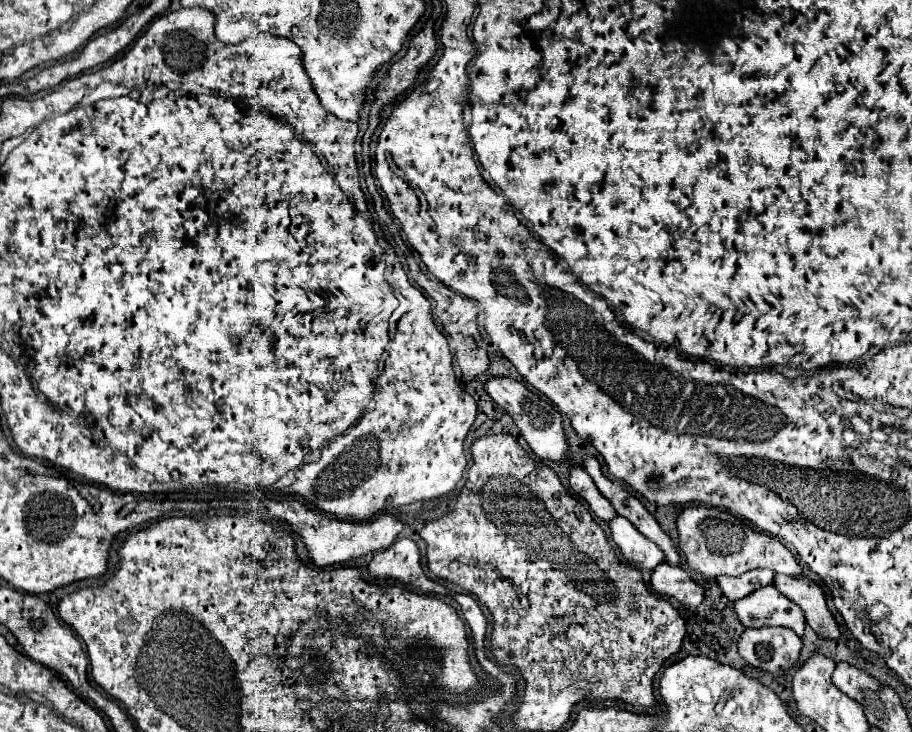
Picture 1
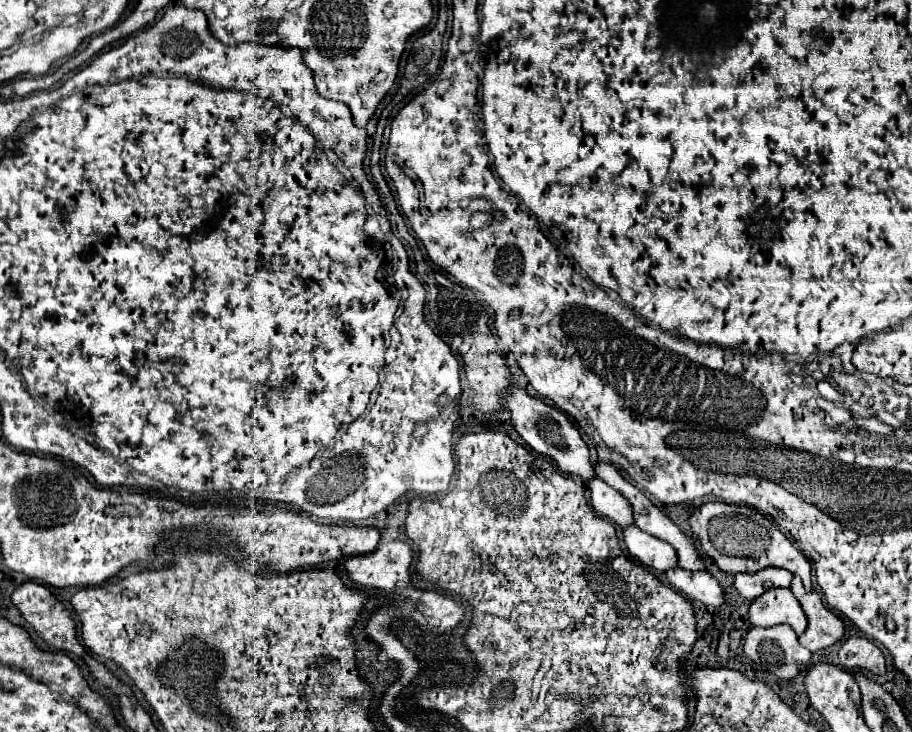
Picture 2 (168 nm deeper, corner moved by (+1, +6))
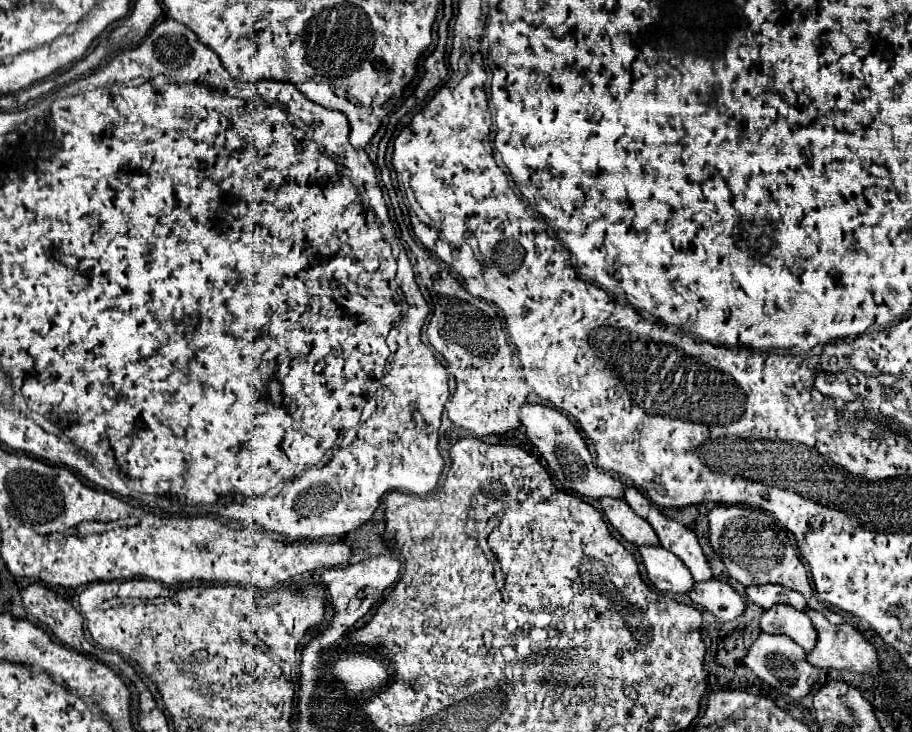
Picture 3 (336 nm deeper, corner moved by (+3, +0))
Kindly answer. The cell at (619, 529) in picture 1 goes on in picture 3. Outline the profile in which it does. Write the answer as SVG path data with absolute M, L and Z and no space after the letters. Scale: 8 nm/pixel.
M641 546L639 554L643 558L647 576L657 590L687 594L689 588L693 588L695 582L691 572L673 552L665 550L663 546Z

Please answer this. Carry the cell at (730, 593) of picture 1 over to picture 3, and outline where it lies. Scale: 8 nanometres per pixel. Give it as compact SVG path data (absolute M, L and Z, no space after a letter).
M765 584L765 586L749 586L745 588L745 594L747 598L761 606L763 610L775 606L775 604L789 604L797 610L803 610L807 606L805 598L799 594L799 592L793 592L789 588L781 588L777 584Z

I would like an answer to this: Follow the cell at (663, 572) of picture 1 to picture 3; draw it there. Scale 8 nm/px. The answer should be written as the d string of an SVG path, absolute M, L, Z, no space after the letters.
M719 580L697 582L687 596L695 606L709 610L719 620L735 620L745 610L743 598L727 582Z

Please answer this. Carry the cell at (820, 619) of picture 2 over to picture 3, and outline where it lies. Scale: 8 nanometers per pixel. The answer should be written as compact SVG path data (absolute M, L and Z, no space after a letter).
M805 608L805 614L809 616L809 620L813 622L815 630L817 630L817 644L815 648L807 654L807 660L811 664L815 664L817 668L847 668L847 670L855 670L855 672L869 672L869 674L877 674L879 666L877 666L877 652L875 648L861 636L861 632L857 628L853 628L851 624L841 624L835 626L831 624L821 612L815 612L811 608Z

